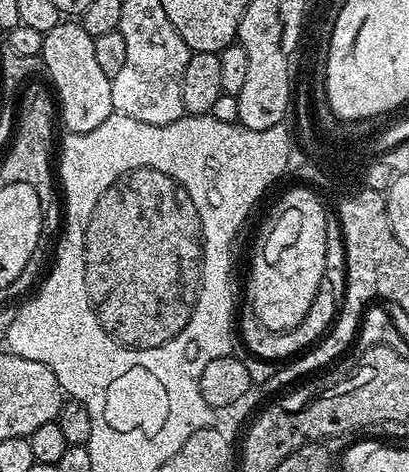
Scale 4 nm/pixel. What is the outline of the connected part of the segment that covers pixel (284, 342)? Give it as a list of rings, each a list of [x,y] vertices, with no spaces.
[[[328,217],[325,224],[325,236],[331,234],[331,270],[325,270],[327,282],[321,282],[323,290],[317,288],[317,296],[313,296],[313,304],[309,304],[309,312],[305,312],[305,320],[297,324],[292,330],[286,332],[265,332],[254,316],[240,317],[237,322],[237,334],[247,345],[251,354],[259,358],[268,358],[269,361],[278,363],[280,360],[290,360],[303,353],[304,350],[315,345],[331,328],[339,309],[335,307],[335,286],[339,286],[339,278],[347,278],[347,274],[339,274],[339,266],[345,264],[345,244],[343,243],[343,230],[339,227],[338,217]]]

